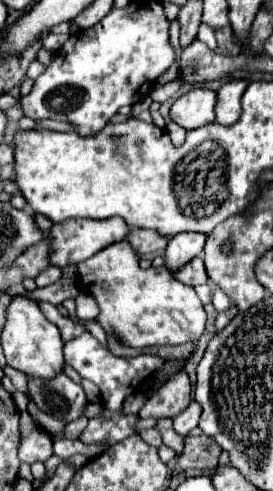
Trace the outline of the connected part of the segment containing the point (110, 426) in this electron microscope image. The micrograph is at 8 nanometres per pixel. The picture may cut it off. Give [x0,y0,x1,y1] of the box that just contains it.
[65,333,165,449]

